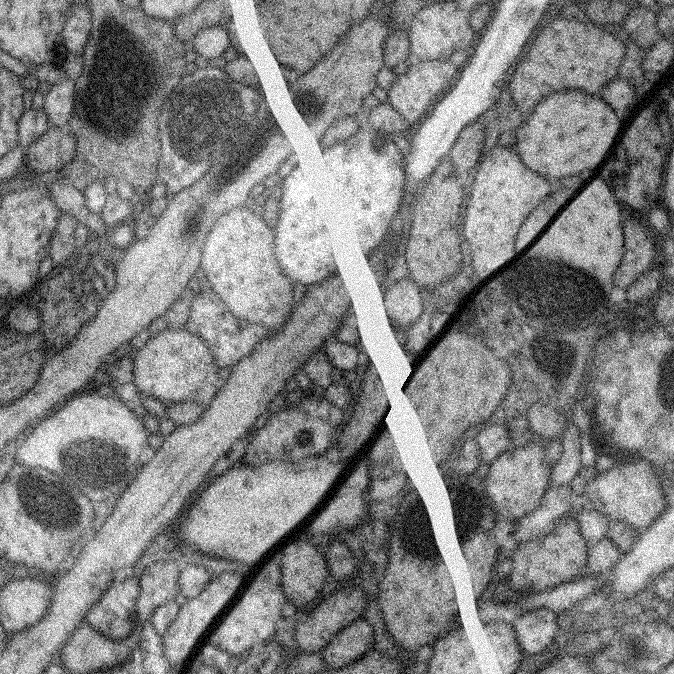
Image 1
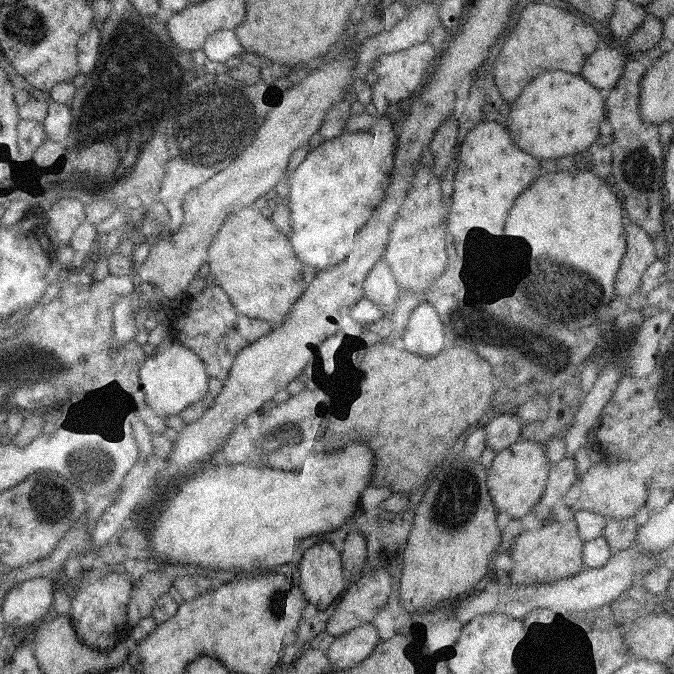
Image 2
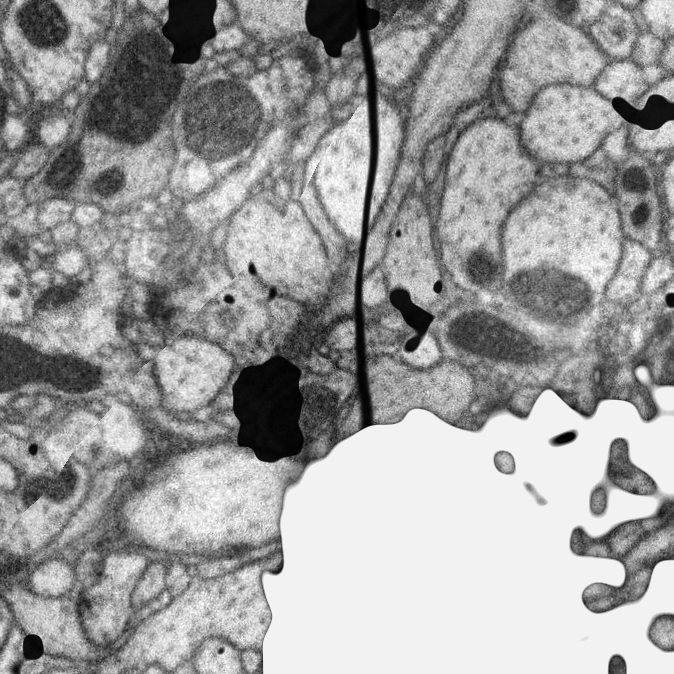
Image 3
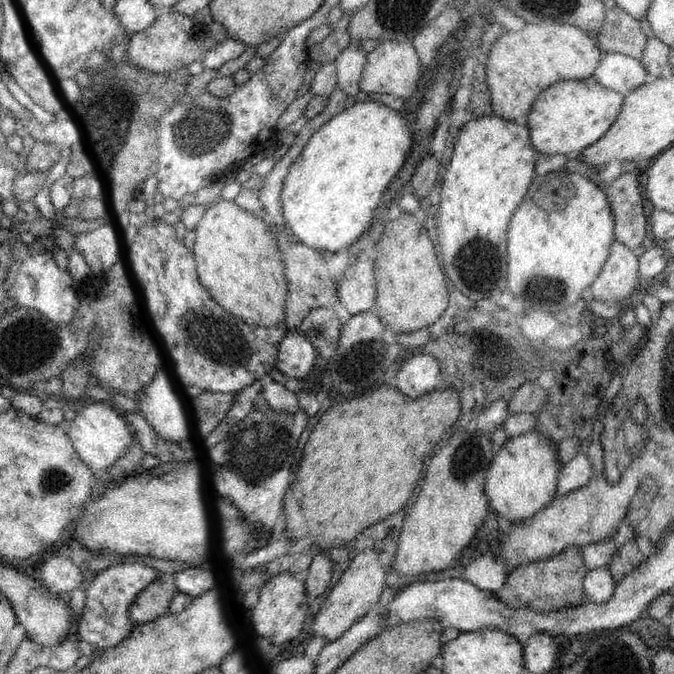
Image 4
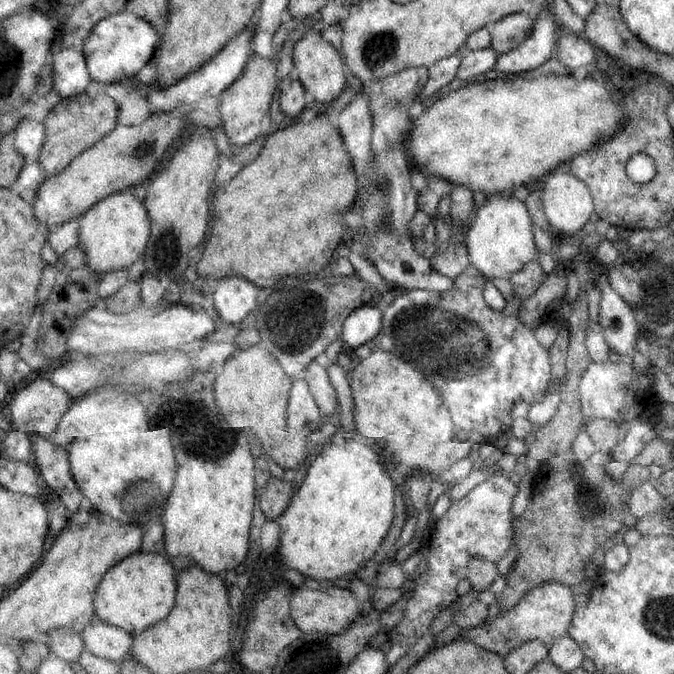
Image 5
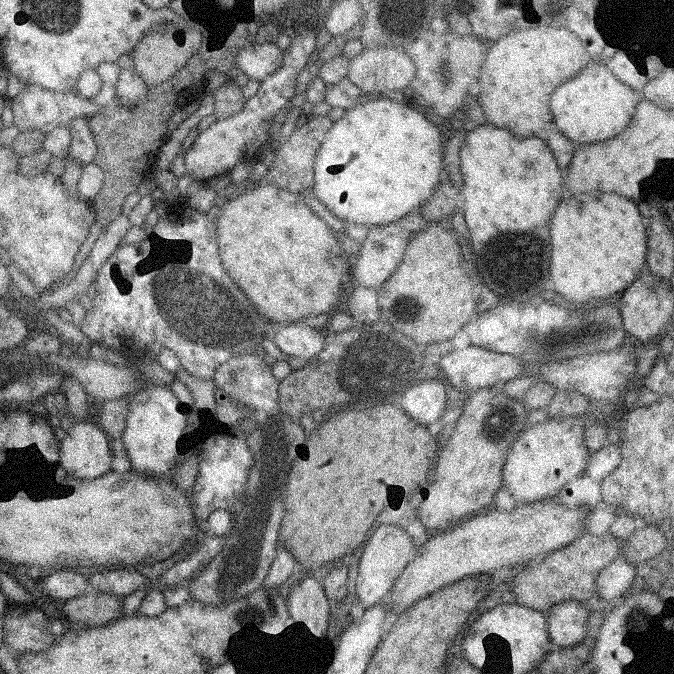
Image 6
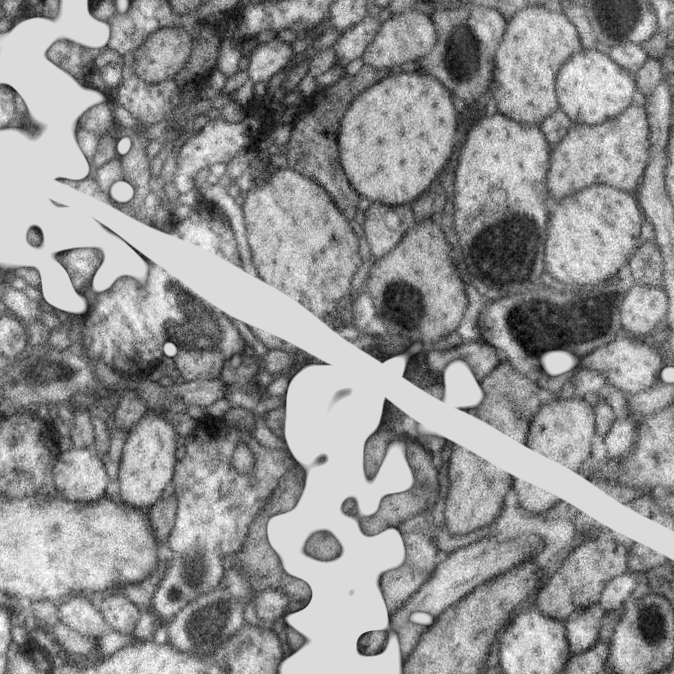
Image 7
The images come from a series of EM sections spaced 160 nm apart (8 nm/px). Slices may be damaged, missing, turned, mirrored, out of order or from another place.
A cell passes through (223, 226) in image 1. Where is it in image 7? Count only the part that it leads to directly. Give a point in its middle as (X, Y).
(301, 244)

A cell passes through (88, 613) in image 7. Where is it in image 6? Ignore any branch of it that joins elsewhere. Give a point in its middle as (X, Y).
(62, 586)

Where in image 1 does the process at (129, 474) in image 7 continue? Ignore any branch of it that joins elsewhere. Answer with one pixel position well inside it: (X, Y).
(174, 367)

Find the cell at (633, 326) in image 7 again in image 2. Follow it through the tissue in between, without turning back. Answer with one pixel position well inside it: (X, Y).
(639, 250)

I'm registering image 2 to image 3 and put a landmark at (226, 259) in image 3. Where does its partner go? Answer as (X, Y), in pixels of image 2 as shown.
(219, 264)

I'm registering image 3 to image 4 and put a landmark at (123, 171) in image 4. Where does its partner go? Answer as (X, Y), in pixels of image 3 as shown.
(142, 168)

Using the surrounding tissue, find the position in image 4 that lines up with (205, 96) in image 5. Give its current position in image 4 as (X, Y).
(408, 588)

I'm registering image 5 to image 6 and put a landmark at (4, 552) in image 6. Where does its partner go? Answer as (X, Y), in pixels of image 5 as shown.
(624, 76)

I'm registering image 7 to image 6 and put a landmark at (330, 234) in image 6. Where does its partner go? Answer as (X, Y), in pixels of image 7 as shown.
(335, 217)

